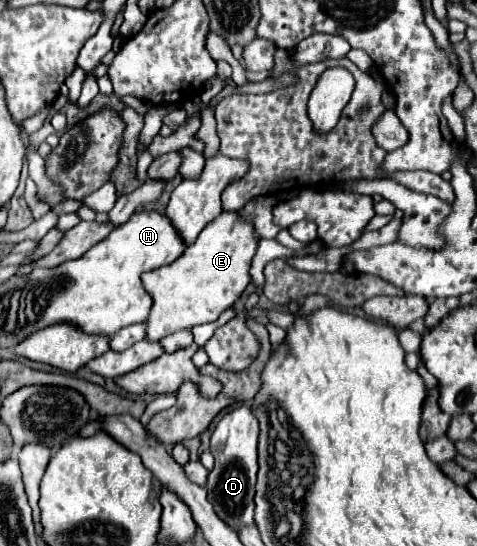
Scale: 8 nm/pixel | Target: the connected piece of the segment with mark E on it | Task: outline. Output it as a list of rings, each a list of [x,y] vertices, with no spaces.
[[[224,211],[202,229],[194,245],[190,245],[174,263],[146,271],[142,281],[154,301],[146,321],[146,339],[156,343],[174,331],[212,323],[222,311],[232,307],[250,283],[250,263],[260,239],[252,221],[238,217],[238,213]]]

